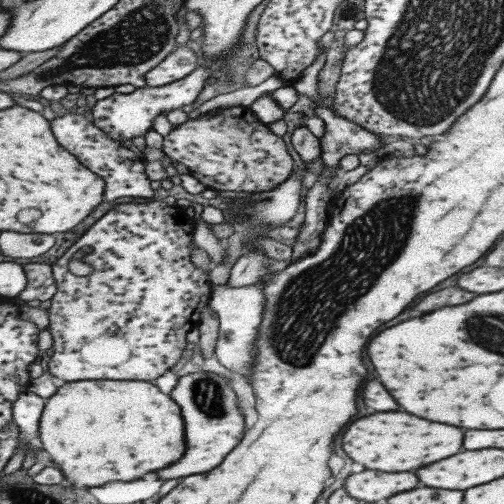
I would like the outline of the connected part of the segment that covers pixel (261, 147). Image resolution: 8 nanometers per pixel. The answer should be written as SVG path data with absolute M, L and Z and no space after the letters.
M246 106L220 107L213 113L188 119L163 138L162 151L167 158L184 163L187 172L207 189L228 195L275 189L295 169L287 142Z

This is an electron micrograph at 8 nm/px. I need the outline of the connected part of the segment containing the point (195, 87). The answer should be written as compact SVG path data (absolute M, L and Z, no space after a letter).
M201 66L191 75L163 86L149 87L147 85L145 88L136 88L127 94L114 92L110 97L97 101L92 109L86 111L91 116L93 123L97 127L101 127L105 133L109 133L111 139L115 139L115 141L121 141L121 138L131 140L133 136L144 136L147 134L147 130L153 129L157 115L193 104L199 98L199 92L207 86L207 80L211 76L215 76L215 70Z

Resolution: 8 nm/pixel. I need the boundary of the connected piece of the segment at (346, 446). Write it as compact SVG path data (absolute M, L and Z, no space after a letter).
M375 412L371 416L355 420L347 432L343 432L341 446L345 454L367 470L379 472L407 472L425 464L443 460L461 450L463 432L459 428L421 420L405 412Z

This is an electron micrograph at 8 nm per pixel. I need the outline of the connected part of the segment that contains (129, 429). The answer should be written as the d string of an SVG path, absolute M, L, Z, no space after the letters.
M80 380L79 384L65 384L47 399L43 416L41 418L41 428L38 437L38 442L46 453L47 457L53 462L59 470L63 471L66 479L71 482L75 487L91 488L91 486L105 486L109 482L133 482L143 478L149 472L157 472L163 470L167 466L171 466L173 462L179 462L185 452L187 452L187 434L185 434L185 420L181 414L181 406L171 398L167 393L163 394L162 389L158 385L153 384L151 381L144 380Z

